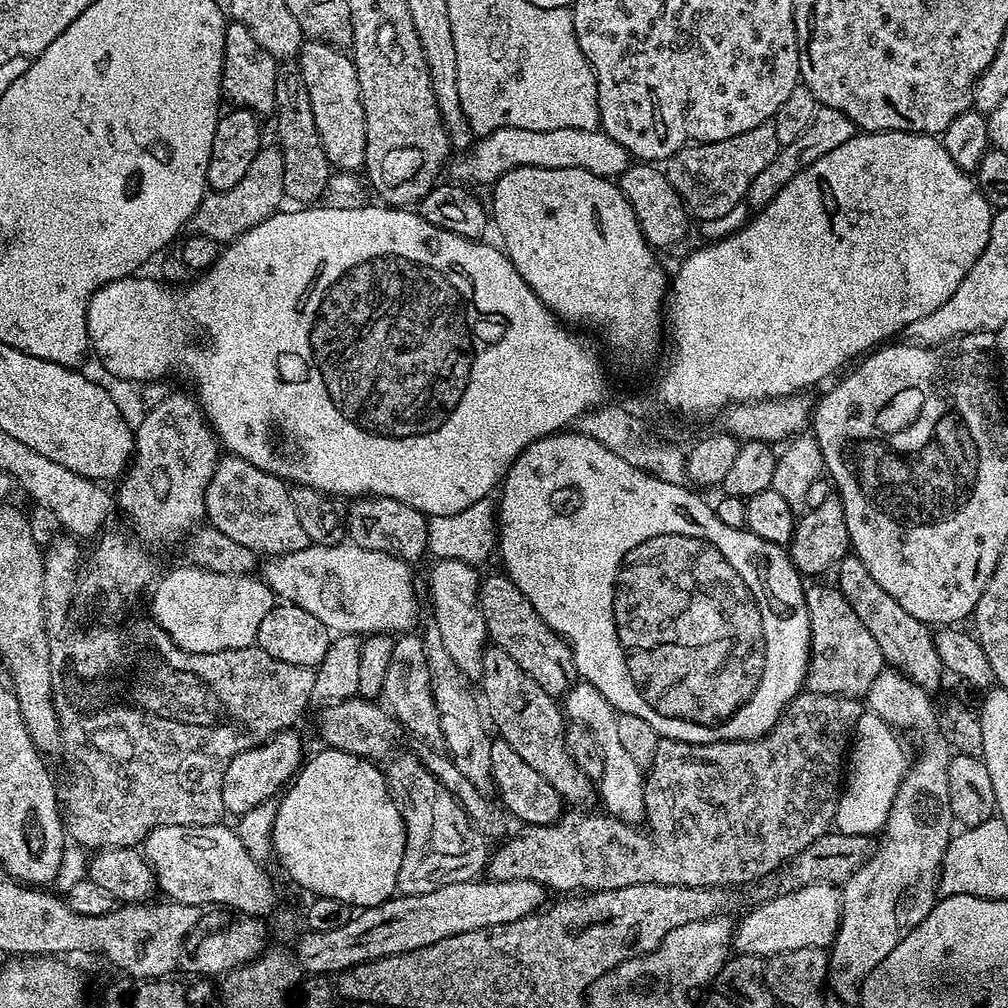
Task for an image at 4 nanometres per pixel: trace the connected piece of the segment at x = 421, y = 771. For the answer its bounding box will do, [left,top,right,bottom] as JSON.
[386,754,490,896]

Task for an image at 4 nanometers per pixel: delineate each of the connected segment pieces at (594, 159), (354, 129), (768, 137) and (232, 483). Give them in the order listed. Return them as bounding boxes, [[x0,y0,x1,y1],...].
[[446,128,630,186],[298,40,366,173],[666,122,782,220],[204,454,310,558]]

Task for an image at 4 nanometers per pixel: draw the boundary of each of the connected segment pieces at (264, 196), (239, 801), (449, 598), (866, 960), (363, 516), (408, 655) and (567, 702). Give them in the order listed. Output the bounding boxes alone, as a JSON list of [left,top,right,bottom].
[[188,145,285,244],[222,730,305,814],[430,559,489,681],[827,668,954,1006],[346,496,429,562],[382,634,441,744],[562,682,645,826]]

